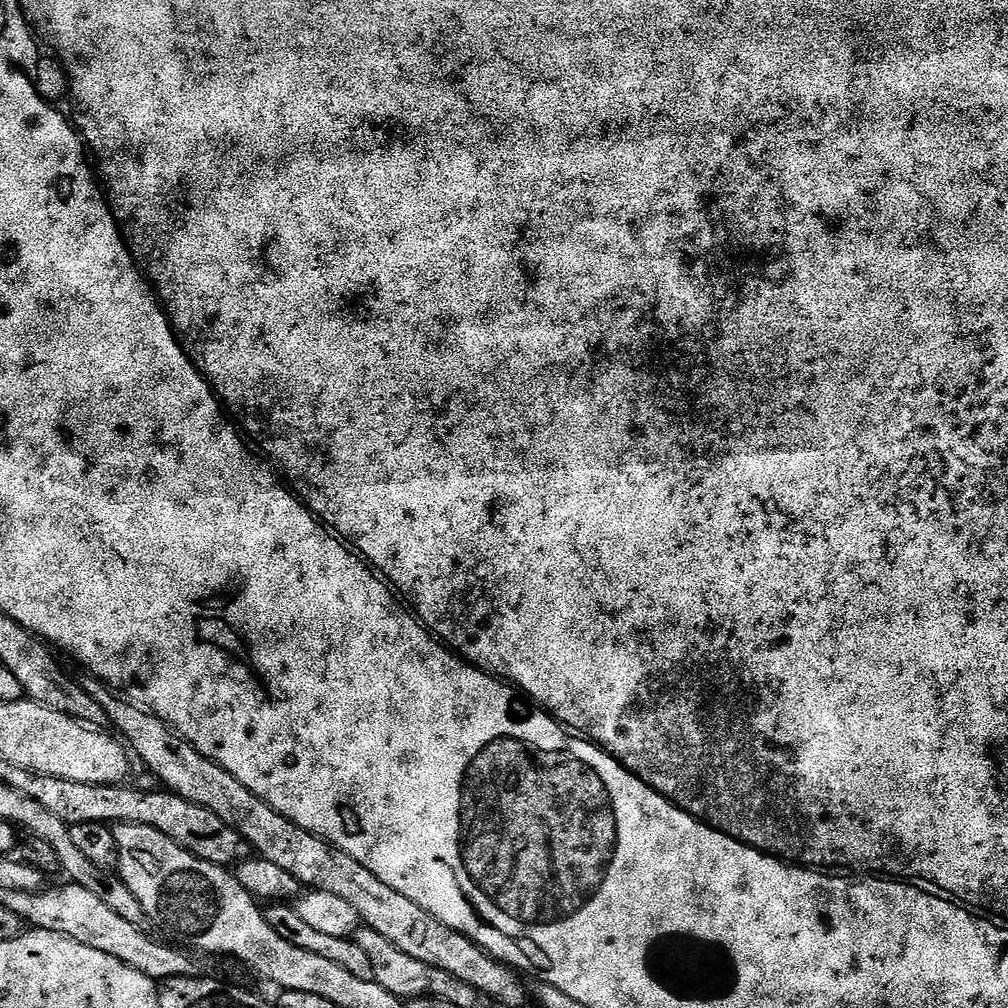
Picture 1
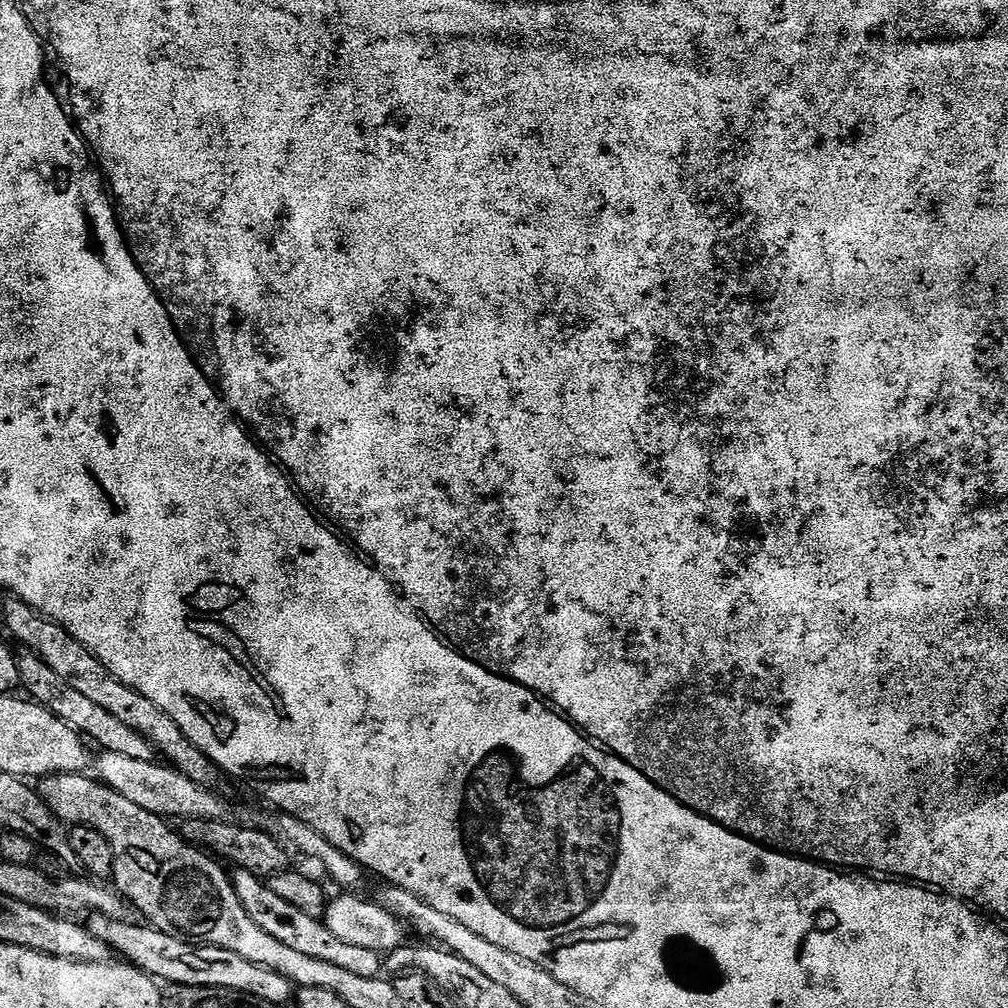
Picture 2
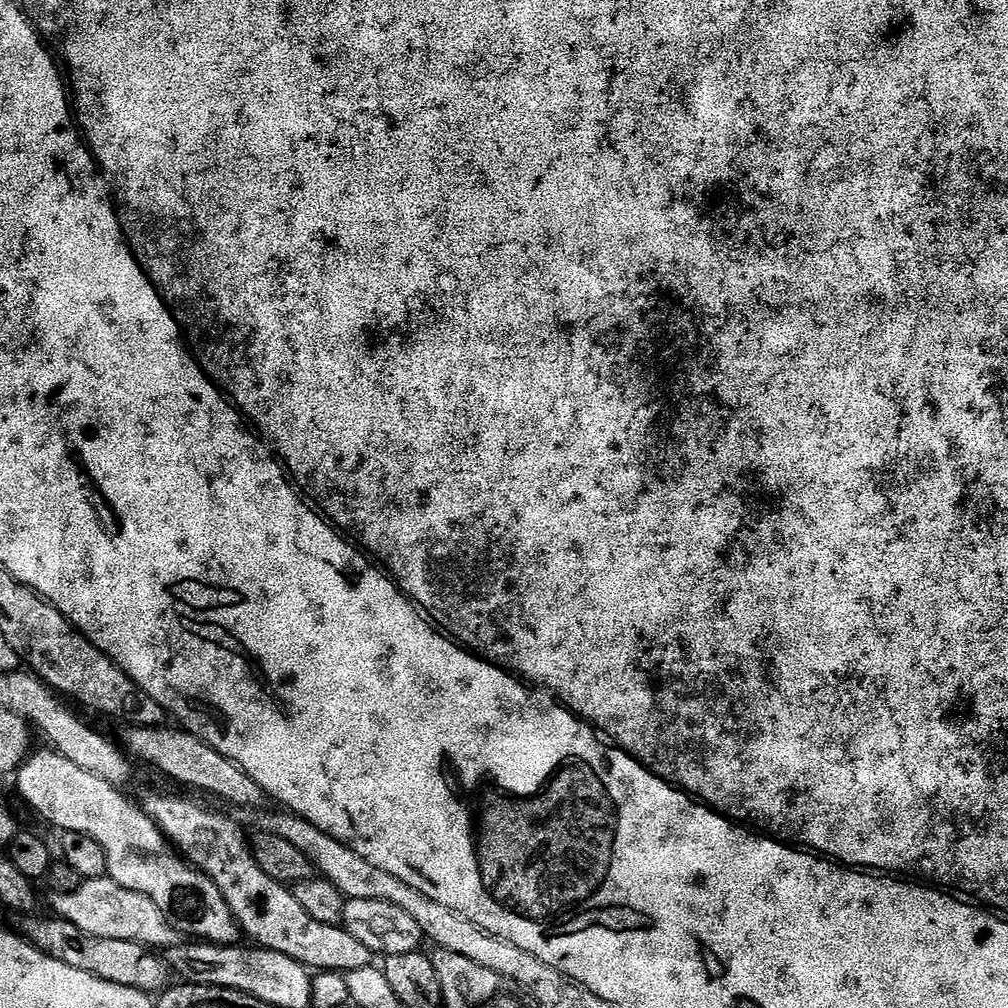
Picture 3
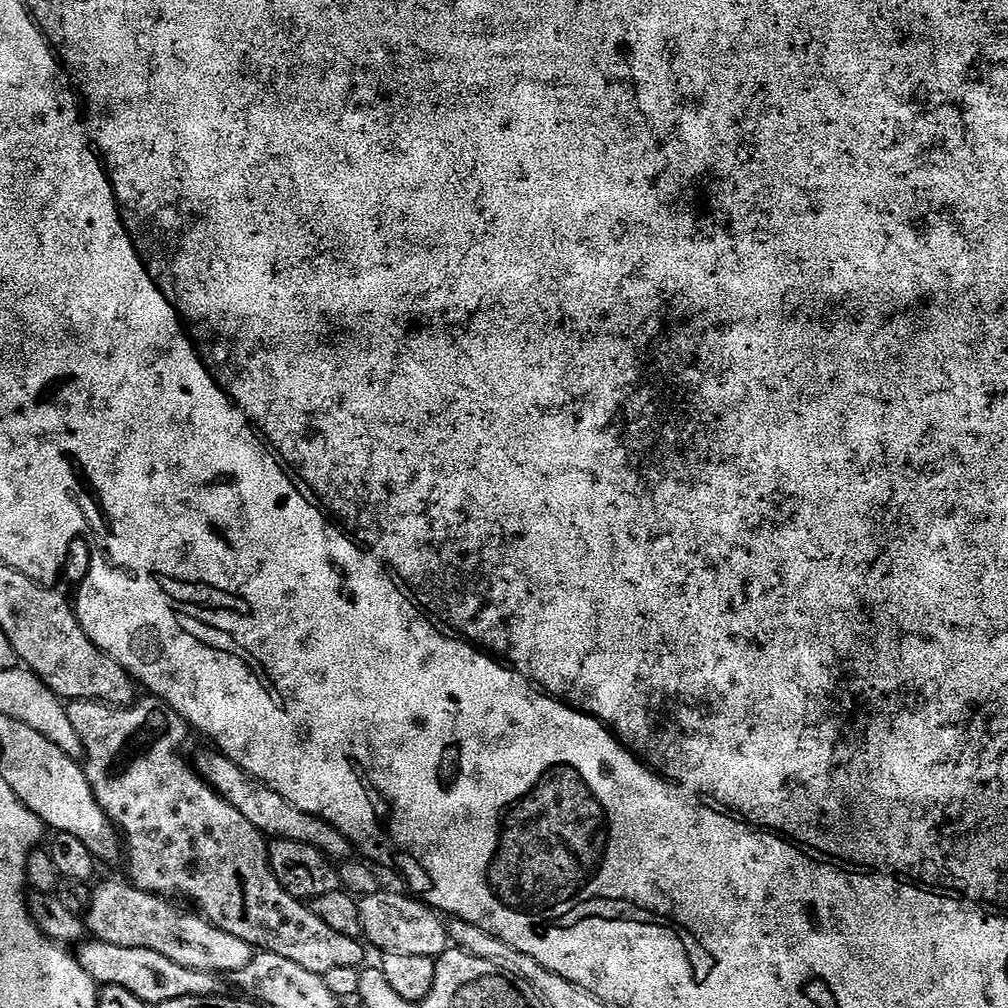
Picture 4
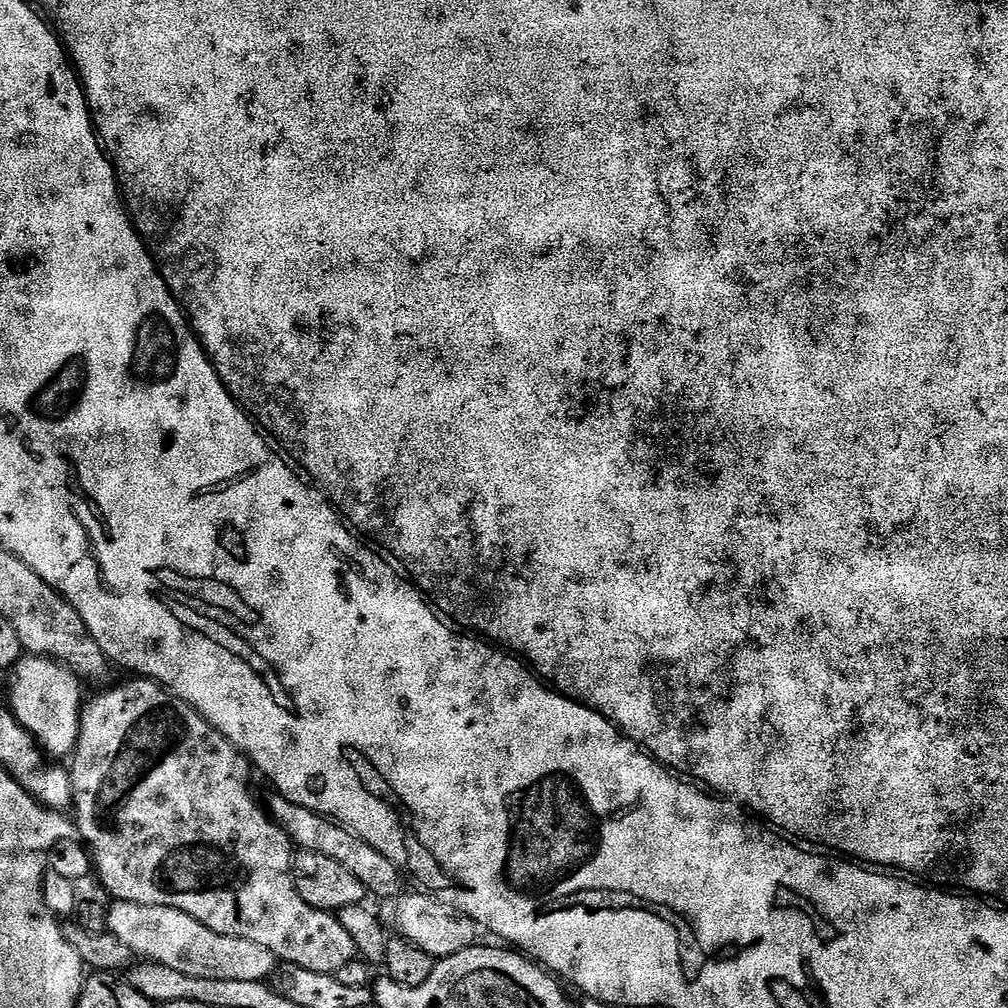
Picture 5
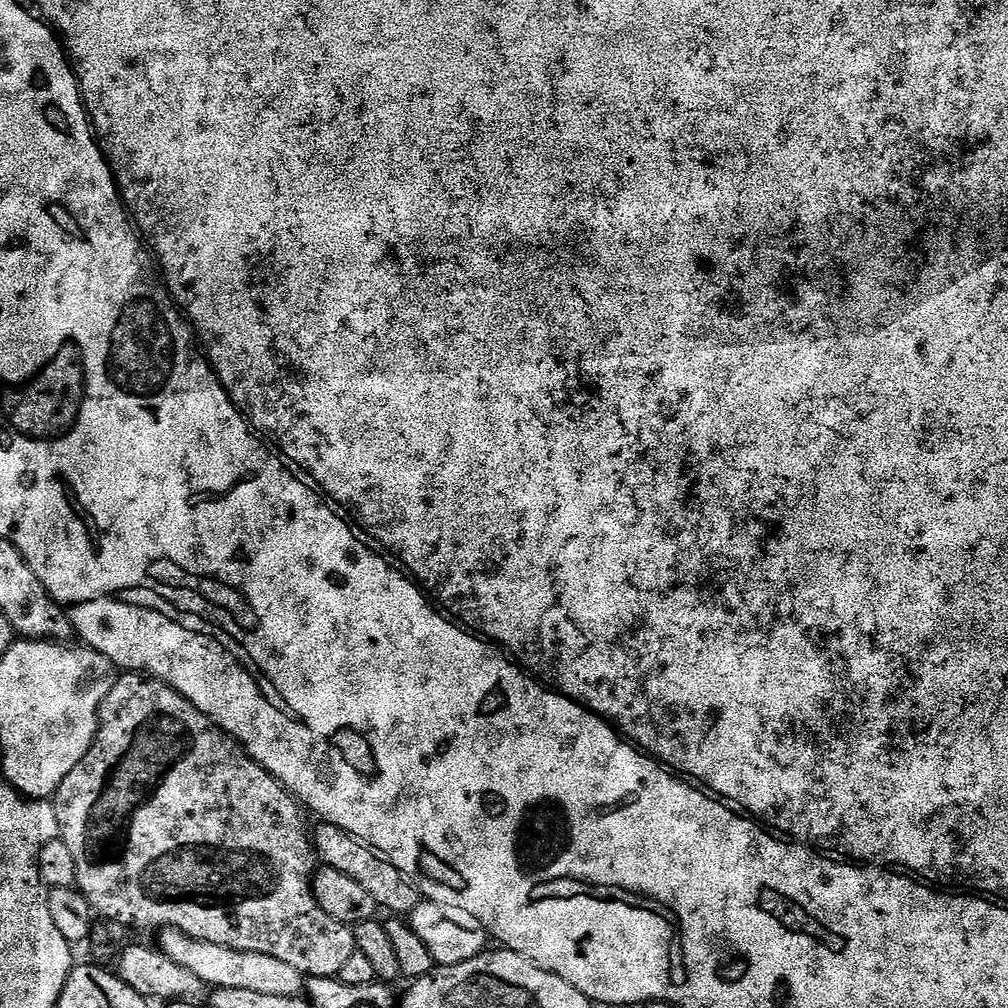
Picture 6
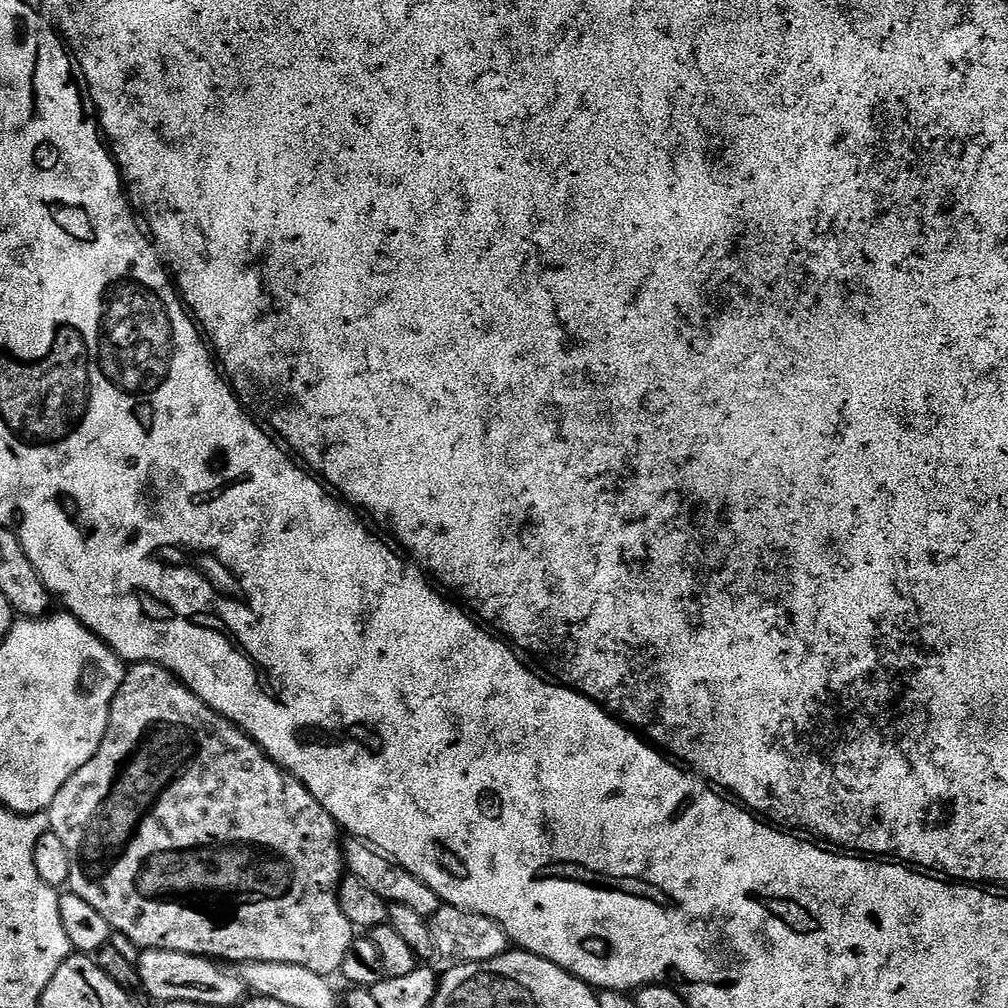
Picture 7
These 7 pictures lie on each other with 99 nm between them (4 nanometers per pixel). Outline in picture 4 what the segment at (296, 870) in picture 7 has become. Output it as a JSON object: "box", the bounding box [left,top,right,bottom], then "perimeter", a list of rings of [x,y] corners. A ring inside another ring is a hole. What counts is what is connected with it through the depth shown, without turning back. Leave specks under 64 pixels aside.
{"box":[67,698,365,977],"perimeter":[[[155,698],[137,699],[135,704],[129,704],[122,708],[113,708],[111,704],[99,704],[96,700],[73,700],[67,705],[68,717],[80,735],[80,741],[84,743],[86,753],[86,771],[88,781],[94,790],[96,800],[102,806],[102,810],[107,814],[108,819],[116,825],[126,841],[126,860],[128,856],[128,876],[127,879],[143,892],[153,892],[156,896],[176,898],[172,896],[185,896],[188,900],[193,900],[197,904],[205,920],[208,920],[214,926],[226,930],[226,934],[234,934],[234,938],[242,938],[242,942],[255,946],[257,949],[282,954],[282,958],[290,958],[290,962],[298,962],[306,970],[324,977],[327,972],[334,970],[337,966],[350,966],[351,968],[360,968],[364,960],[365,945],[360,940],[346,938],[346,934],[338,934],[338,930],[330,930],[322,917],[316,915],[315,911],[305,901],[295,900],[288,891],[278,882],[278,878],[272,872],[272,863],[268,857],[269,841],[264,833],[258,831],[251,822],[238,814],[226,798],[222,798],[214,791],[191,763],[188,764],[180,757],[180,751],[188,744],[188,735],[190,729],[187,720],[178,715],[165,700]]]}

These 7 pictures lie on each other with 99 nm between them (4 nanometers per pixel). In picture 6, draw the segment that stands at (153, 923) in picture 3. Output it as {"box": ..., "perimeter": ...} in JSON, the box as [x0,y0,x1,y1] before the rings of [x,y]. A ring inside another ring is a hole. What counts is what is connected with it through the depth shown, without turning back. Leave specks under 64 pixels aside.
{"box":[159,928,306,996],"perimeter":[[[165,928],[159,933],[159,936],[160,951],[166,953],[170,958],[174,958],[180,964],[185,964],[190,970],[194,970],[194,974],[203,978],[205,985],[236,990],[258,990],[262,994],[282,994],[283,996],[299,996],[305,991],[306,977],[304,973],[299,972],[294,966],[290,966],[290,962],[282,962],[282,958],[270,958],[270,954],[236,950],[227,946],[218,946],[214,942],[196,940],[195,937],[188,936],[178,928]]]}

